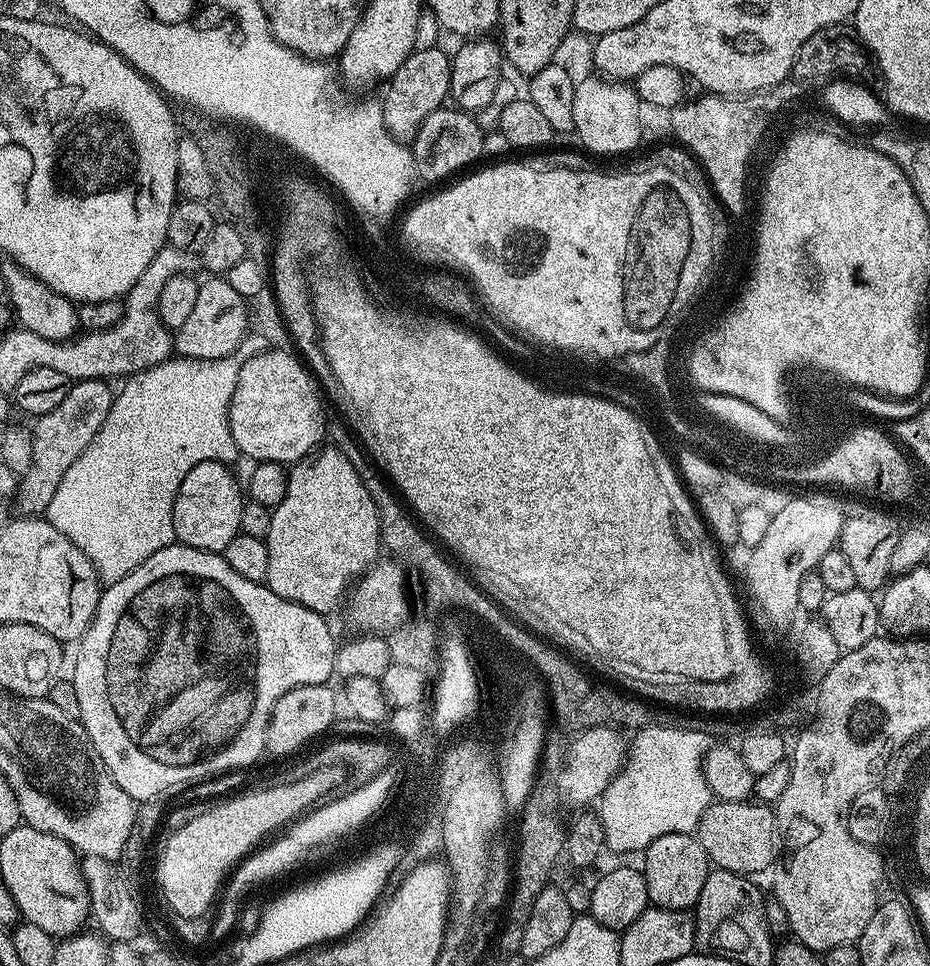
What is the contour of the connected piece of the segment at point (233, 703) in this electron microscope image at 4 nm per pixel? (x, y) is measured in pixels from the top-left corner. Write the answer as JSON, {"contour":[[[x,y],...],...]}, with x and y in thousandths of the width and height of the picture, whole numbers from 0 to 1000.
{"contour":[[[192,561],[170,569],[170,573],[161,573],[161,578],[157,578],[153,586],[135,594],[135,598],[115,606],[109,612],[97,648],[84,664],[86,676],[82,679],[82,688],[77,692],[75,703],[83,715],[86,732],[84,744],[90,751],[123,810],[127,810],[127,814],[131,814],[131,818],[135,818],[142,828],[167,829],[174,824],[181,813],[191,815],[194,811],[200,811],[202,807],[218,808],[219,803],[228,803],[231,799],[267,795],[280,782],[283,784],[286,778],[286,756],[299,723],[303,723],[308,714],[316,714],[326,708],[353,708],[358,703],[363,665],[357,660],[357,654],[348,642],[352,641],[345,635],[295,615],[295,611],[290,611],[287,604],[278,605],[269,602],[269,598],[260,598],[260,594],[247,590],[247,582],[243,582],[238,572],[201,567]]]}

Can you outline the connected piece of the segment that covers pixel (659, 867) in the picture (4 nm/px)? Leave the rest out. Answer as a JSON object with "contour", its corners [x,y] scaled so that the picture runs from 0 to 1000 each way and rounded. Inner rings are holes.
{"contour":[[[714,861],[692,882],[695,899],[691,904],[698,933],[706,940],[719,940],[722,944],[747,941],[751,925],[755,925],[755,917],[763,902],[759,880],[747,864]]]}

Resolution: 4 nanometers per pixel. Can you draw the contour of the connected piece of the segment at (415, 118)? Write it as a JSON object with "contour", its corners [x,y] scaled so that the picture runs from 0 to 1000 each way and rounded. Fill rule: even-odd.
{"contour":[[[473,48],[462,51],[446,51],[428,68],[428,72],[416,84],[413,95],[413,129],[424,144],[431,147],[442,147],[449,139],[454,126],[467,114],[471,114],[483,102],[484,77],[486,64],[483,55],[478,55]],[[417,91],[417,92],[416,92]]]}

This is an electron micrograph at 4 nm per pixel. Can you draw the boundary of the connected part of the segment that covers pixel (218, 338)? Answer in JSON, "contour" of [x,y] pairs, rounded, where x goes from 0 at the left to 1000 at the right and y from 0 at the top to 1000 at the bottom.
{"contour":[[[224,288],[216,293],[209,322],[187,344],[187,360],[194,369],[203,369],[214,373],[243,371],[268,345],[267,316],[263,307],[247,296],[244,288]]]}

